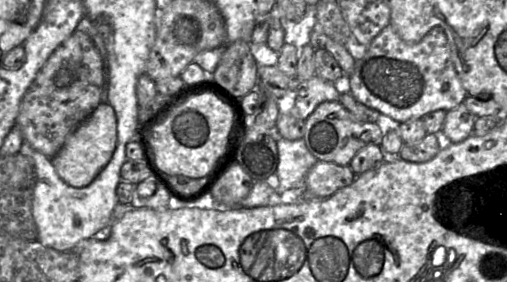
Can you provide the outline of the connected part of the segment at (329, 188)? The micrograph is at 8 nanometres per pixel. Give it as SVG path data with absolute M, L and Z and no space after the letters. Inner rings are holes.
M317 160L305 177L303 192L311 198L327 198L352 184L356 177L348 165Z

